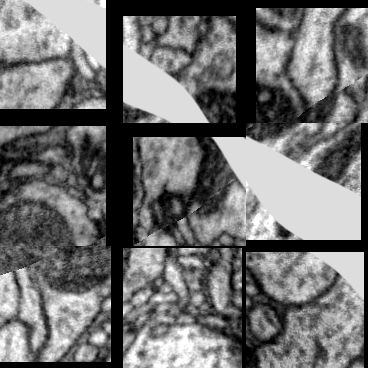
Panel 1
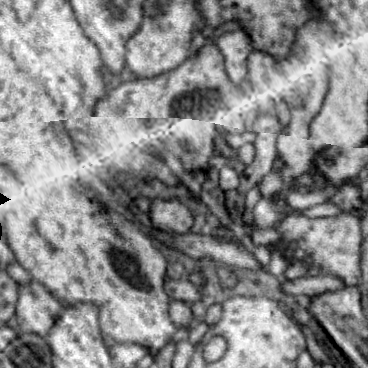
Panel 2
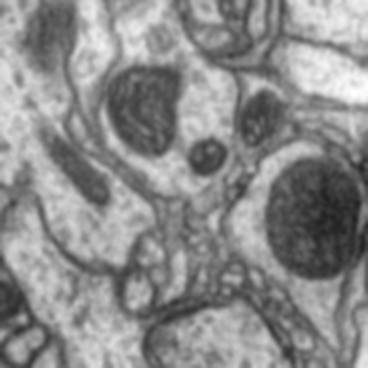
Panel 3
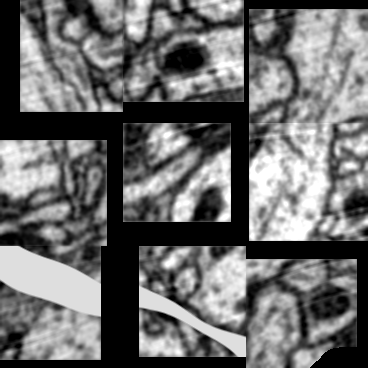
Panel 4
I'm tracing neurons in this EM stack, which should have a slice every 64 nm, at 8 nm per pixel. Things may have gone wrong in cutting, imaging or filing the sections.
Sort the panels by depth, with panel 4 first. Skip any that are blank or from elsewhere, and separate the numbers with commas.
4, 2, 1, 3

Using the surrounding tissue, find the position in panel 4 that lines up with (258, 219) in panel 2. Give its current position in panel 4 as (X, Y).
(70, 216)

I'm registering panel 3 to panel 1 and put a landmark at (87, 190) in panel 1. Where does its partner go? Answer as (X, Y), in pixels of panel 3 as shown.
(259, 147)

